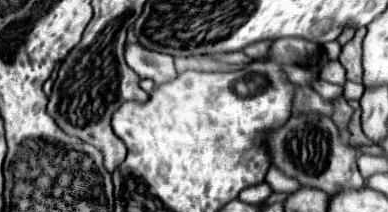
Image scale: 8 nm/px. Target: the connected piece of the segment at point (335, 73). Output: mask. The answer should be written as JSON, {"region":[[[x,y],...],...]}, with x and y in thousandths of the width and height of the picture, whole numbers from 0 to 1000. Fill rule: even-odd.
{"region":[[[851,283],[830,330],[825,330],[825,368],[845,377],[856,396],[887,396],[887,321],[871,302],[871,283]]]}

